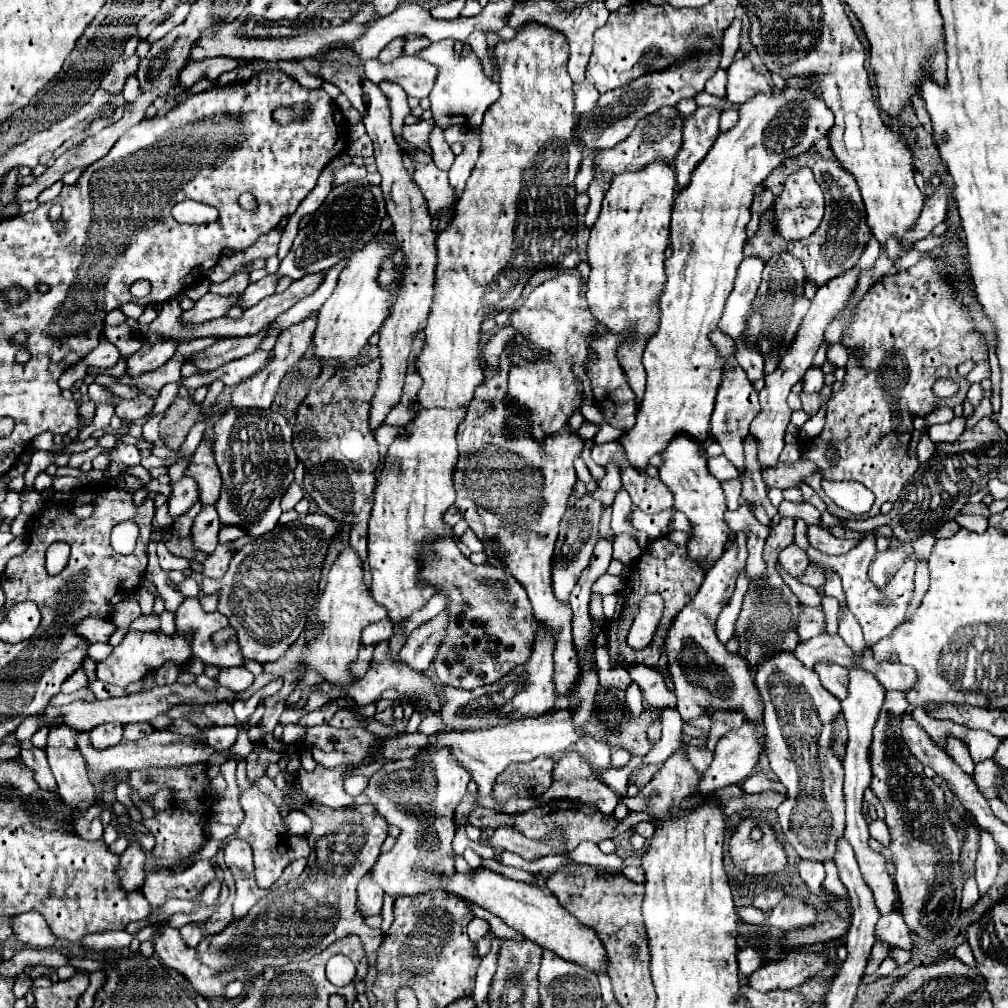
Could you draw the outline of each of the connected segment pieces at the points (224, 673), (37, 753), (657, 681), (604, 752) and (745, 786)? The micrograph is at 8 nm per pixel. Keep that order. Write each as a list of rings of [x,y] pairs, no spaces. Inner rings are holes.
[[[245,666],[221,668],[221,676],[219,676],[219,684],[223,688],[229,688],[231,692],[247,690],[253,684],[253,680],[255,680],[255,676]]]
[[[21,742],[21,758],[23,764],[33,772],[33,778],[41,790],[49,794],[59,794],[57,782],[53,778],[53,772],[49,772],[49,762],[41,748],[35,748],[31,742]]]
[[[641,664],[631,666],[627,670],[629,670],[633,682],[641,688],[643,698],[649,706],[659,708],[659,710],[665,710],[665,708],[677,710],[677,698],[675,698],[673,692],[669,692],[669,688],[665,684],[665,678],[659,672],[651,670],[647,666],[641,666]]]
[[[581,740],[579,744],[575,744],[575,750],[595,768],[611,766],[611,750],[605,744],[599,744],[595,740]]]
[[[762,772],[753,773],[740,785],[741,789],[749,794],[761,793],[772,790],[781,794],[786,794],[786,788],[779,781],[772,781],[766,778]]]

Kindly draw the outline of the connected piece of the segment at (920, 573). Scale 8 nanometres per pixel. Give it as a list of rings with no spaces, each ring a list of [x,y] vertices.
[[[923,562],[923,564],[917,566],[917,572],[915,572],[915,594],[913,594],[913,600],[911,600],[911,606],[909,606],[909,610],[907,610],[905,620],[909,620],[909,618],[913,616],[913,612],[919,608],[919,604],[921,604],[921,600],[923,600],[927,588],[929,588],[929,568],[927,568],[927,564]]]

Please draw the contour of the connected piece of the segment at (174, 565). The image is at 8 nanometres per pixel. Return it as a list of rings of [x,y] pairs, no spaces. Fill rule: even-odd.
[[[159,544],[159,562],[161,562],[163,570],[187,570],[190,568],[187,559],[171,554],[165,548],[165,544]]]

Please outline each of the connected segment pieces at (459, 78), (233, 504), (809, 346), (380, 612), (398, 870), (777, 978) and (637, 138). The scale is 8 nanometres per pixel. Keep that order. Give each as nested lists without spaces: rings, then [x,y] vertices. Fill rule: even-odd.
[[[439,40],[417,52],[417,58],[423,58],[427,62],[433,62],[439,72],[435,78],[435,86],[429,94],[431,100],[431,112],[433,112],[433,122],[439,128],[449,128],[449,126],[463,126],[463,128],[479,128],[483,114],[487,108],[499,98],[499,84],[495,80],[489,80],[483,74],[479,58],[471,52],[467,56],[455,56],[453,52],[455,40]]]
[[[227,408],[215,424],[215,460],[223,478],[221,496],[215,502],[221,524],[243,526],[247,536],[259,538],[277,526],[281,516],[281,498],[293,482],[297,456],[293,450],[291,424],[277,412],[261,410],[259,418],[247,418],[243,410]]]
[[[853,268],[851,272],[847,272],[847,276],[839,276],[839,280],[829,280],[827,284],[823,284],[817,290],[815,298],[811,300],[809,312],[805,314],[805,318],[799,324],[799,330],[797,330],[793,342],[787,346],[787,352],[785,352],[785,356],[779,362],[779,368],[773,374],[763,376],[765,388],[759,392],[759,400],[761,400],[761,408],[763,410],[761,410],[761,414],[751,424],[751,434],[757,440],[759,462],[763,466],[775,466],[777,464],[777,458],[779,458],[779,454],[783,450],[783,444],[785,444],[783,442],[783,434],[785,434],[785,428],[787,428],[787,424],[791,420],[791,408],[787,406],[787,396],[789,396],[791,388],[809,370],[809,366],[813,362],[813,356],[815,356],[815,352],[819,350],[819,346],[823,342],[823,330],[825,330],[825,326],[833,320],[833,316],[837,316],[845,308],[847,296],[853,292],[857,278],[859,278],[859,268]]]
[[[347,546],[345,552],[335,560],[335,564],[329,570],[327,588],[321,594],[319,604],[315,606],[313,614],[307,620],[307,630],[303,630],[299,640],[279,660],[267,662],[265,670],[273,672],[273,674],[283,674],[287,670],[297,668],[297,662],[305,662],[307,668],[317,670],[325,680],[339,684],[339,686],[343,686],[343,684],[347,686],[355,680],[347,668],[355,660],[355,656],[361,648],[359,638],[361,638],[363,628],[367,624],[379,622],[387,616],[389,616],[389,612],[383,606],[379,606],[367,590],[365,572],[361,568],[359,556]]]
[[[423,746],[417,756],[393,762],[369,778],[363,794],[371,798],[371,804],[379,808],[381,816],[387,816],[389,824],[401,828],[396,844],[389,852],[380,854],[369,872],[371,880],[379,884],[385,894],[423,894],[431,888],[431,884],[423,884],[423,868],[435,868],[435,872],[455,870],[451,858],[451,842],[455,836],[453,814],[469,782],[471,774],[453,758],[449,746]],[[395,792],[399,798],[395,798]]]
[[[791,952],[785,958],[765,964],[747,976],[757,992],[797,990],[805,980],[827,968],[827,956],[819,952]]]
[[[669,106],[659,108],[651,116],[645,116],[643,120],[639,120],[639,124],[631,132],[631,136],[627,136],[623,142],[619,142],[615,148],[611,148],[607,152],[599,152],[595,156],[595,178],[609,182],[621,172],[643,170],[647,164],[651,164],[655,160],[663,160],[663,162],[671,164],[675,154],[679,152],[679,148],[683,144],[681,130],[683,130],[683,116],[679,114],[679,110],[669,108]]]

